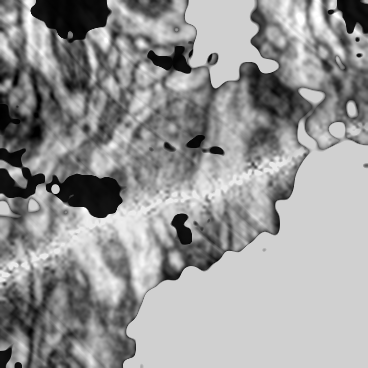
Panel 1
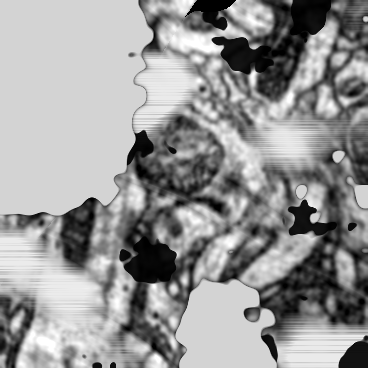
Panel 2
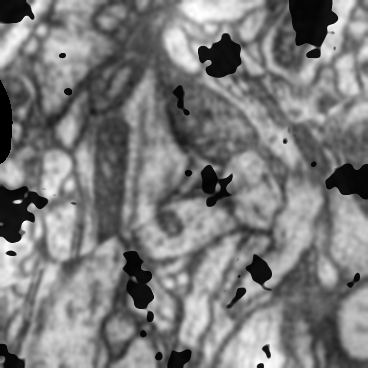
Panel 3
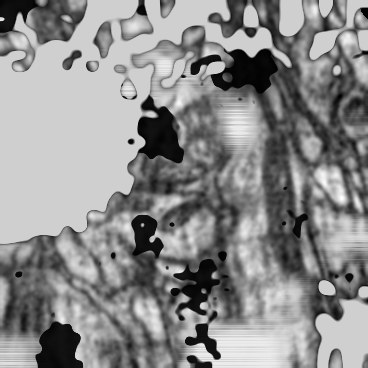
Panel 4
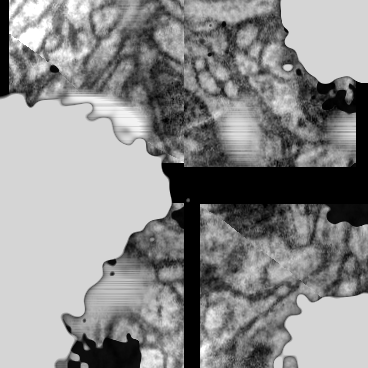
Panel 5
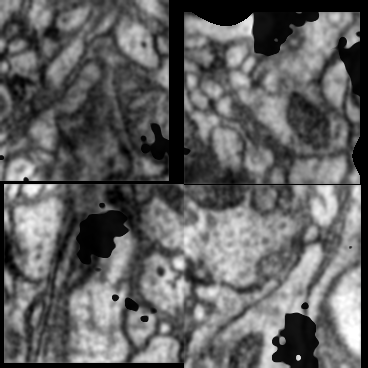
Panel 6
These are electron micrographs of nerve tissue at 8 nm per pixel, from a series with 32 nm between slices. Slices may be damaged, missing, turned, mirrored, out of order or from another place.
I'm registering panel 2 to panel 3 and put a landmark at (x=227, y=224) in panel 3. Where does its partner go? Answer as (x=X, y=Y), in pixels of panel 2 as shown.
(x=222, y=225)

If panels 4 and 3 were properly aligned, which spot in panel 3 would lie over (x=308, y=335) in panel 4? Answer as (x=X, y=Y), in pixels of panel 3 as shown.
(x=47, y=353)

